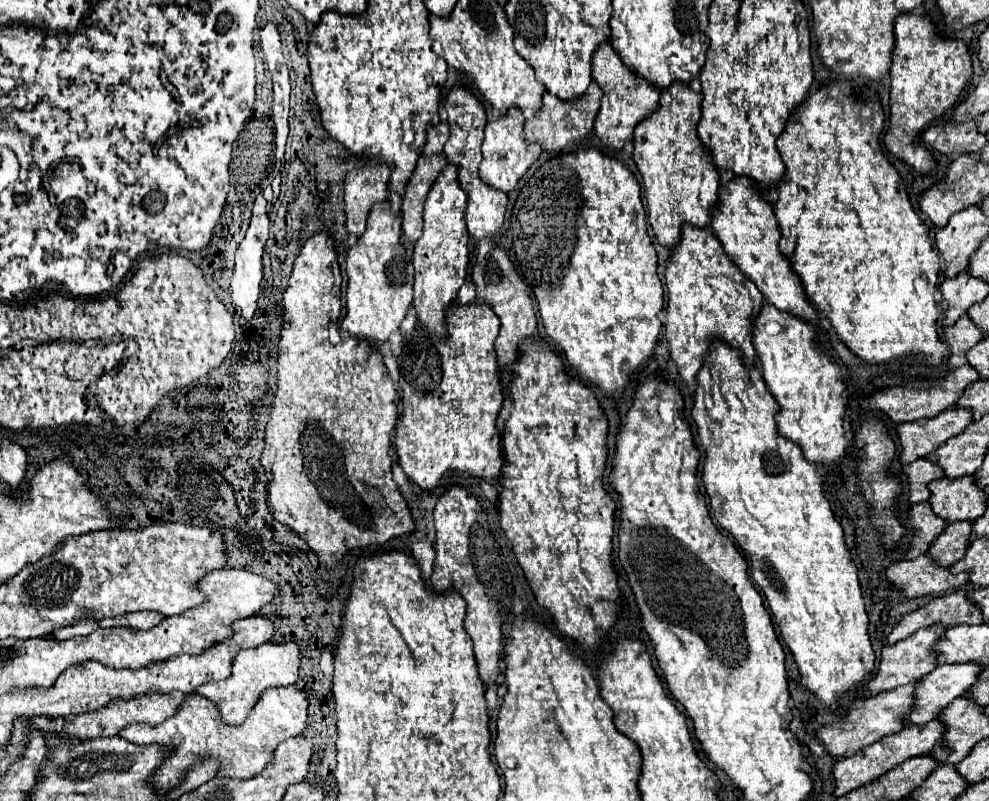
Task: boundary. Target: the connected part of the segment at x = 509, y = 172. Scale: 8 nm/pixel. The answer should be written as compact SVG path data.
M511 108L507 114L499 116L497 120L489 120L485 126L485 140L483 140L483 148L481 148L483 160L479 164L479 176L487 186L499 188L505 194L509 194L511 190L517 188L521 176L537 162L537 158L541 154L539 144L527 146L525 136L523 136L523 124L525 124L525 118L523 118L521 110Z

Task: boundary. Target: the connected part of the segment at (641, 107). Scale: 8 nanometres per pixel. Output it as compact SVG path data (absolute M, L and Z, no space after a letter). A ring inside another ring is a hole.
M609 42L601 44L593 56L593 78L599 84L599 88L603 90L601 110L595 118L595 134L599 136L601 144L607 146L609 150L623 150L623 146L629 140L633 140L635 126L659 108L657 106L659 90L655 86L647 84L647 80L629 72Z

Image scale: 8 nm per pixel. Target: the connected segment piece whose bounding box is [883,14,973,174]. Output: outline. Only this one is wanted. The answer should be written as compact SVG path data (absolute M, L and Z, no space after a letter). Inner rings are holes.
M903 14L895 20L895 48L891 60L891 98L889 98L889 130L885 132L885 148L911 166L917 174L935 174L937 162L931 152L917 143L917 136L929 122L949 110L973 74L971 56L961 40L945 40L933 32L931 18Z

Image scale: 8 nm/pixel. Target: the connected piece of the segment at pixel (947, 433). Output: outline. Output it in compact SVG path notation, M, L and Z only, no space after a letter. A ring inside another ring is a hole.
M949 408L939 416L921 418L915 422L905 422L897 426L901 440L901 462L909 464L921 456L935 452L943 442L963 432L973 422L971 410L967 408Z

